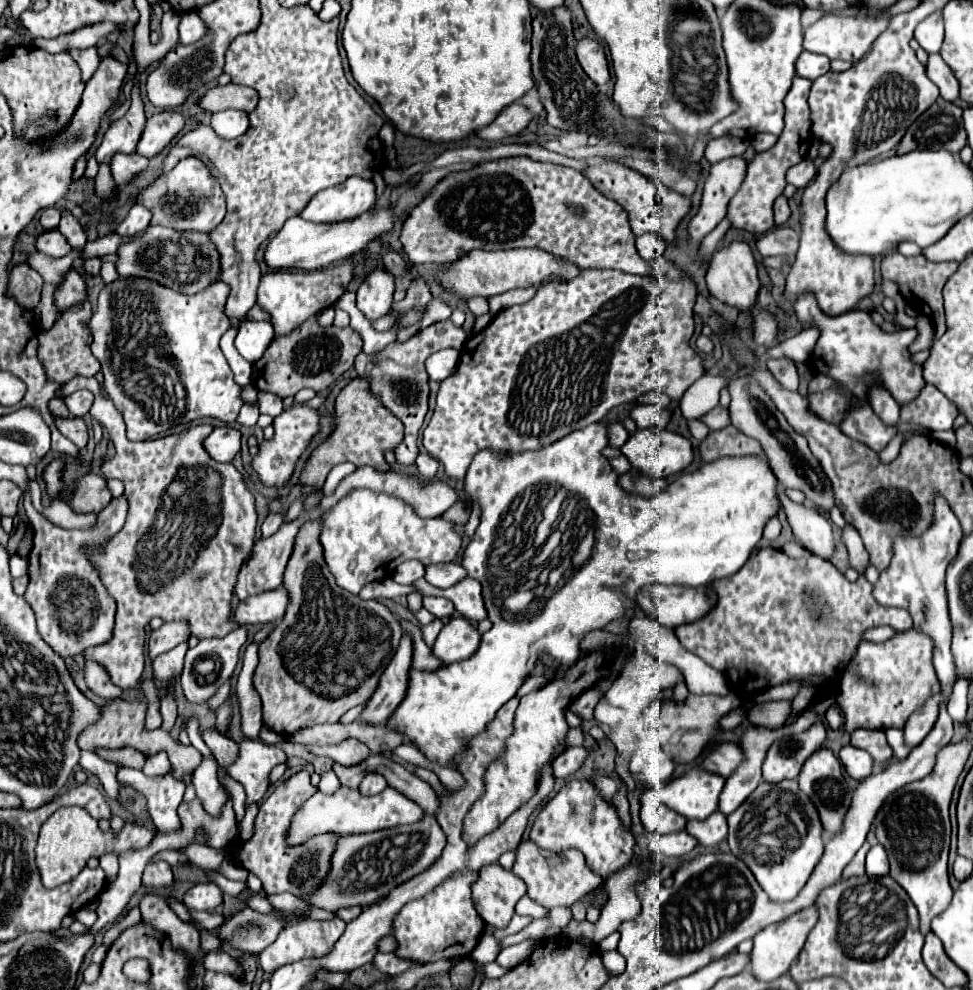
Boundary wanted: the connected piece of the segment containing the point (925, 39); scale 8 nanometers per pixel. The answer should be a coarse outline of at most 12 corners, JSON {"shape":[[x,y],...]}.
{"shape":[[940,12],[926,16],[914,38],[926,52],[940,52],[944,24]]}

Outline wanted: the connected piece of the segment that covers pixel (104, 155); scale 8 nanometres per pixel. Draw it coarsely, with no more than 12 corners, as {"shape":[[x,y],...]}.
{"shape":[[134,88],[128,112],[104,134],[98,162],[136,150],[146,114]]}

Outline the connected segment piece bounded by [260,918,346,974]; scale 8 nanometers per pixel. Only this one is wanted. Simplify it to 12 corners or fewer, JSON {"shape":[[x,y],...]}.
{"shape":[[340,918],[286,926],[260,954],[260,970],[330,952],[344,932]]}

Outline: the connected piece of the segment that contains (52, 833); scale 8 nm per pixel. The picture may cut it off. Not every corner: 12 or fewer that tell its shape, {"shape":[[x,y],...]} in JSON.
{"shape":[[80,806],[42,824],[42,884],[70,882],[88,858],[144,848],[152,832],[126,822],[102,832]]}

